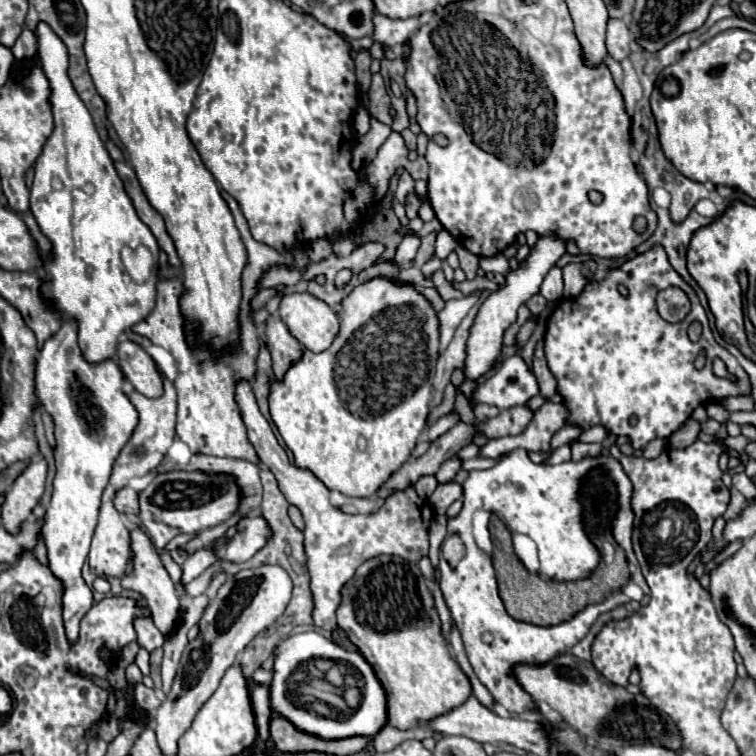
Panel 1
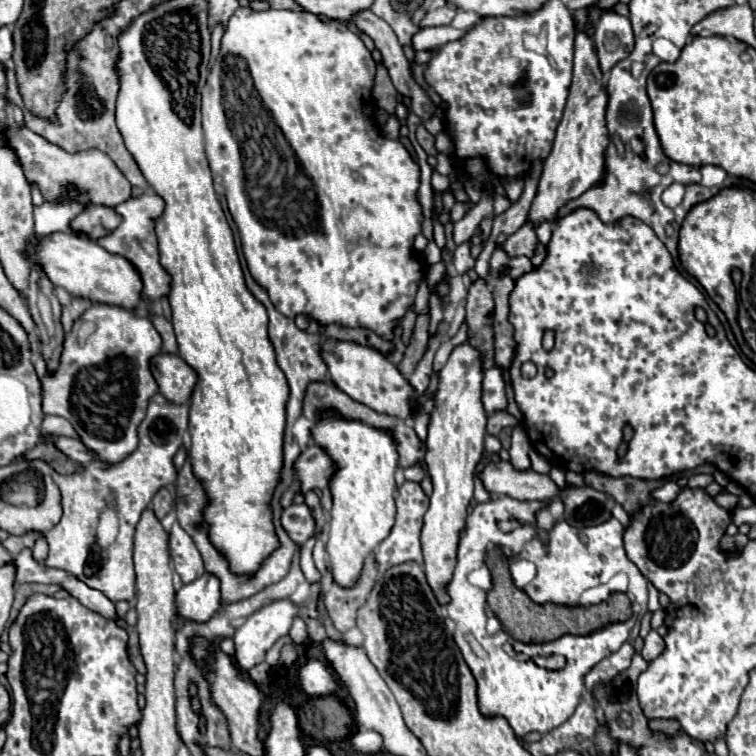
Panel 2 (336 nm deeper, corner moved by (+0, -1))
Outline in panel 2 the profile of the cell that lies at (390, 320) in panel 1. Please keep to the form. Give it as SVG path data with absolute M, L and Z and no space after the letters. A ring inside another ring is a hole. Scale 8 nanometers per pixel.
M324 408L310 430L312 440L334 462L330 476L332 510L330 510L330 574L340 586L352 586L360 574L362 562L390 534L396 506L394 472L398 468L398 450L392 430L374 428L362 420L340 416L334 408Z

